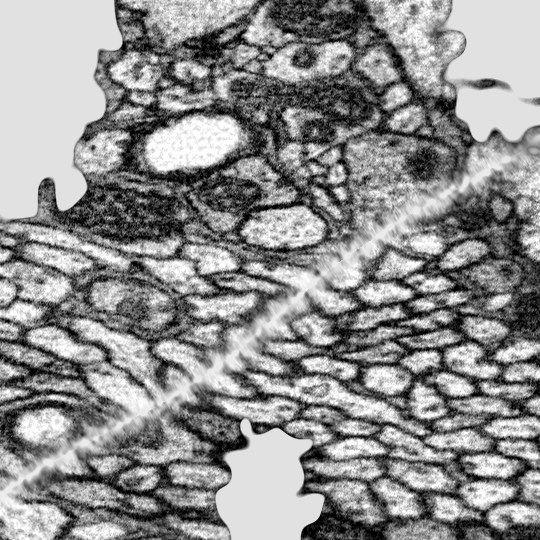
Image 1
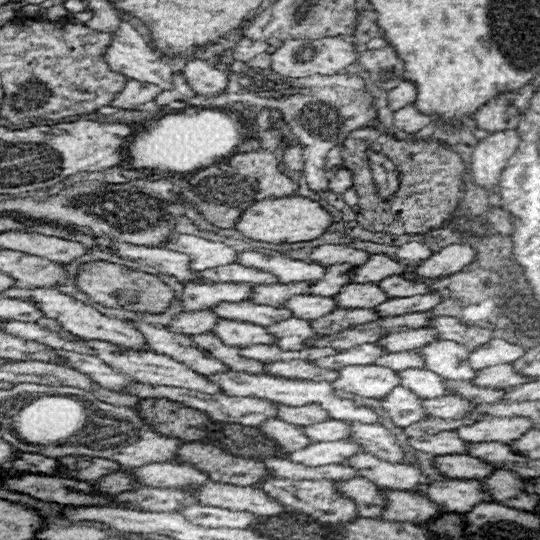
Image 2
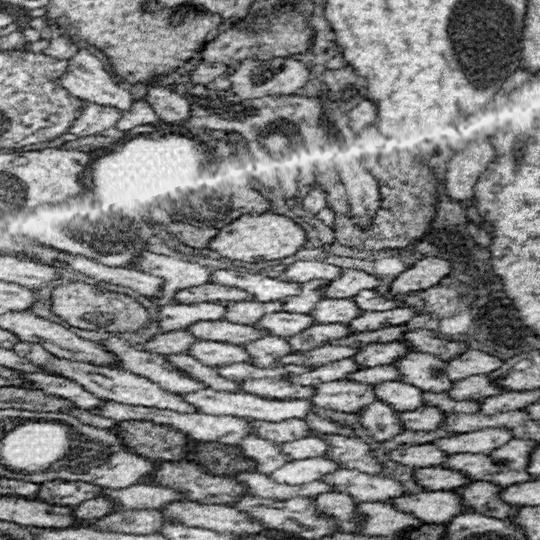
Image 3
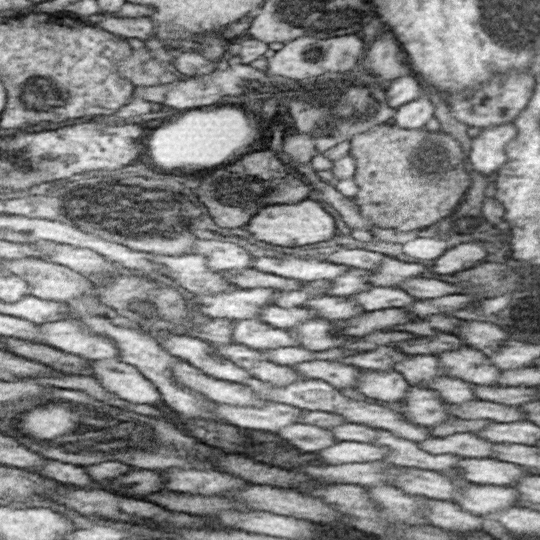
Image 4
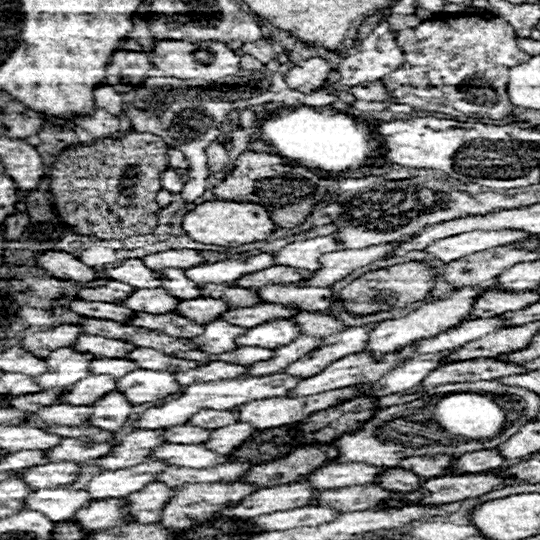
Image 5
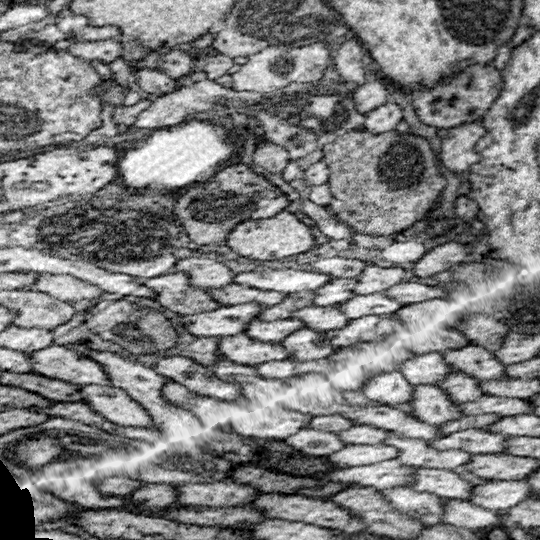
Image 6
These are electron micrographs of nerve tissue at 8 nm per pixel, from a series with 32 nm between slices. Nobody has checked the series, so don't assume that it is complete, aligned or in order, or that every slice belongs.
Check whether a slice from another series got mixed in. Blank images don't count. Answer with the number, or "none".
none

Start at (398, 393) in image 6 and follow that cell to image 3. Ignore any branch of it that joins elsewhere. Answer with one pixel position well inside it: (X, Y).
(348, 397)

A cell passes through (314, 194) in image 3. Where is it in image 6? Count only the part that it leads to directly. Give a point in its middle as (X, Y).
(317, 174)

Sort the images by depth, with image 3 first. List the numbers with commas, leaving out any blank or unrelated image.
3, 2, 5, 1, 4, 6

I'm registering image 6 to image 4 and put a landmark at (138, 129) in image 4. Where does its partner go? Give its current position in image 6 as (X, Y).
(108, 151)

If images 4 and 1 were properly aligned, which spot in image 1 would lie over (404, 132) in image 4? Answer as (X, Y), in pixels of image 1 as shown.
(397, 136)

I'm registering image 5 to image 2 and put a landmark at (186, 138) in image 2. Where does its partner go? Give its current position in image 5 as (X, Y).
(326, 137)

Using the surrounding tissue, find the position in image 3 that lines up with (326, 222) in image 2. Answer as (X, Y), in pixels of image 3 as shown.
(303, 239)

